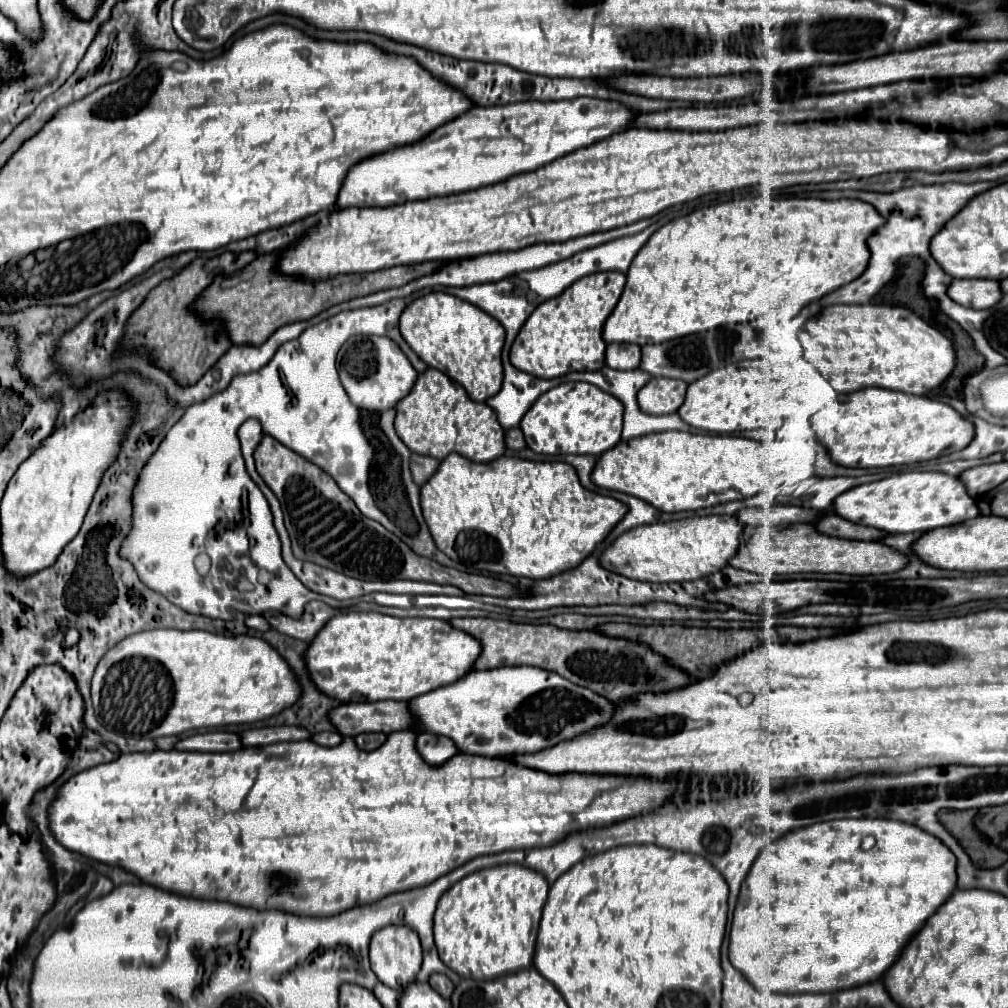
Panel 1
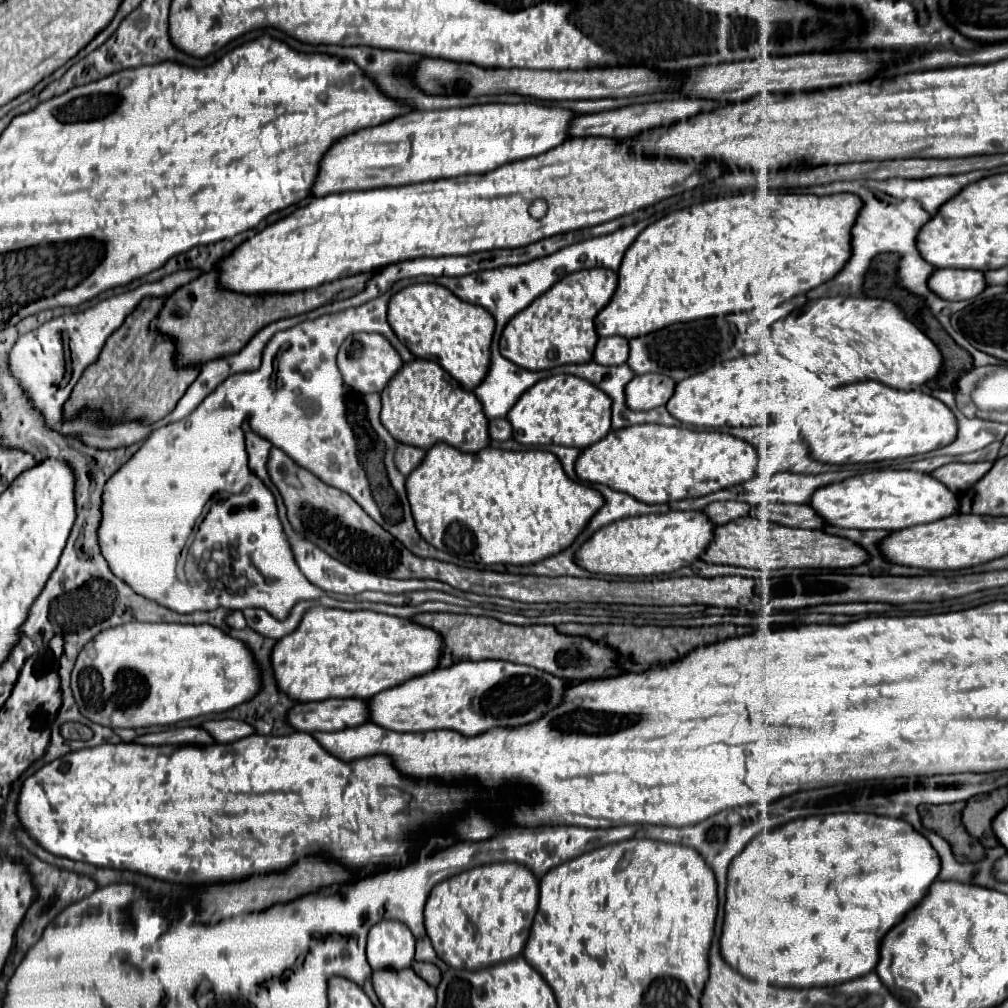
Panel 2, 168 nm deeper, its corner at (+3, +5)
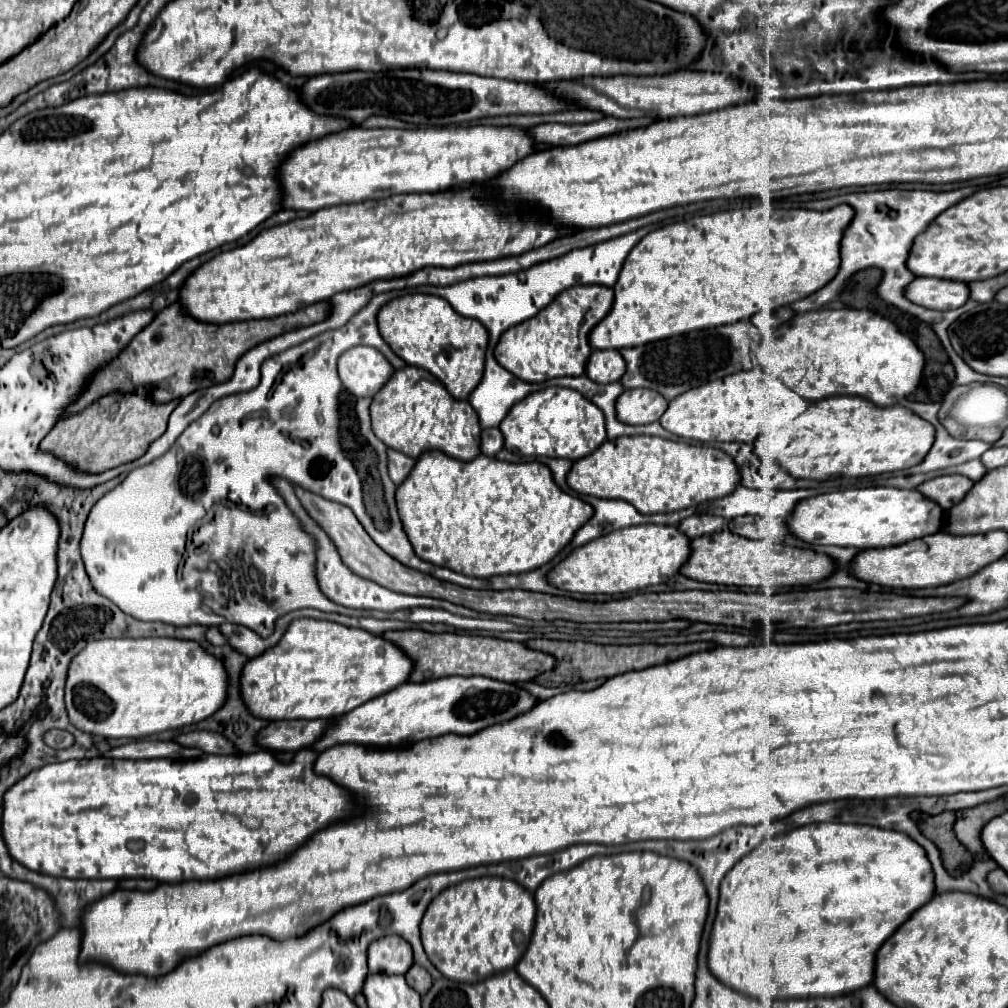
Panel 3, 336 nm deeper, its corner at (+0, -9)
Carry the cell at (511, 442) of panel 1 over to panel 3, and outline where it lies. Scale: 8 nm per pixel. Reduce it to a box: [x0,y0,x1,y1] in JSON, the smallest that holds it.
[481,427,503,457]

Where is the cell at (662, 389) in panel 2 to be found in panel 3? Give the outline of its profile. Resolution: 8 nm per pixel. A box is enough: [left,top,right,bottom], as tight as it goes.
[615,389,667,425]

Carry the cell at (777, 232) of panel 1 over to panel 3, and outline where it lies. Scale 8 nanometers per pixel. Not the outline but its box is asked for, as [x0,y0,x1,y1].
[589,205,855,349]

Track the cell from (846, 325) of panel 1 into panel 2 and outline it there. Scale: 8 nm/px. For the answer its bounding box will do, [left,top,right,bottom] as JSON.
[774,295,944,391]

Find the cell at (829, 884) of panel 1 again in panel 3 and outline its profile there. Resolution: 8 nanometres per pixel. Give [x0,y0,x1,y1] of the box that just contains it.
[707,823,935,999]

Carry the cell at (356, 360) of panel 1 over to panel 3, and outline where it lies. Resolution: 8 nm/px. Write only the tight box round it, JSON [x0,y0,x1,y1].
[337,345,395,397]

